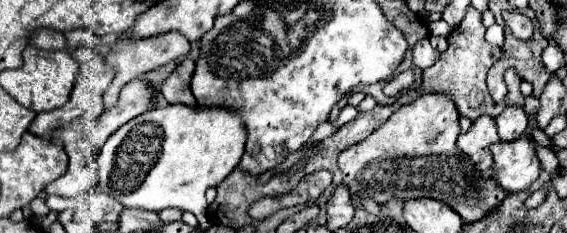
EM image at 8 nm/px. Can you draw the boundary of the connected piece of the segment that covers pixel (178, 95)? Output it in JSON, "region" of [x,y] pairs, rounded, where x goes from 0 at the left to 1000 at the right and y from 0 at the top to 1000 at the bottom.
{"region":[[[326,249],[309,309],[287,352],[284,369],[284,403],[291,412],[291,429],[298,446],[330,446],[330,455],[344,455],[344,421],[337,403],[337,326],[344,300],[344,266],[337,249]]]}

